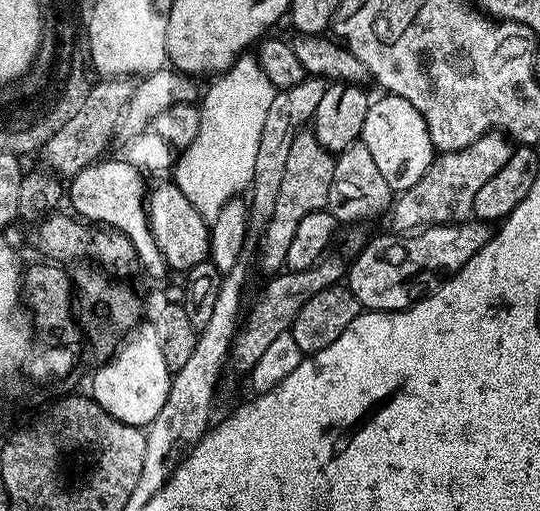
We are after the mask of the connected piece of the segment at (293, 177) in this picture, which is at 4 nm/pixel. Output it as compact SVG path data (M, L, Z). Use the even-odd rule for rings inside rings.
M304 129L293 137L289 157L285 164L285 178L281 181L281 190L277 197L277 205L273 209L273 217L269 217L267 226L262 228L259 239L259 267L264 276L278 275L287 266L289 244L297 233L297 225L309 213L324 210L329 201L329 185L333 185L333 169L335 155L317 141L314 130Z

